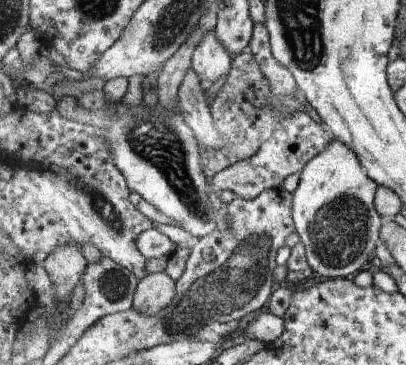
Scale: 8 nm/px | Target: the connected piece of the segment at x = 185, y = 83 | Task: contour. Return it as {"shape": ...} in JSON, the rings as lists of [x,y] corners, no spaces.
{"shape":[[[192,67],[186,69],[177,89],[180,116],[192,132],[198,143],[207,148],[219,148],[223,142],[214,128],[211,113],[208,112],[205,100],[205,87],[201,77]]]}

